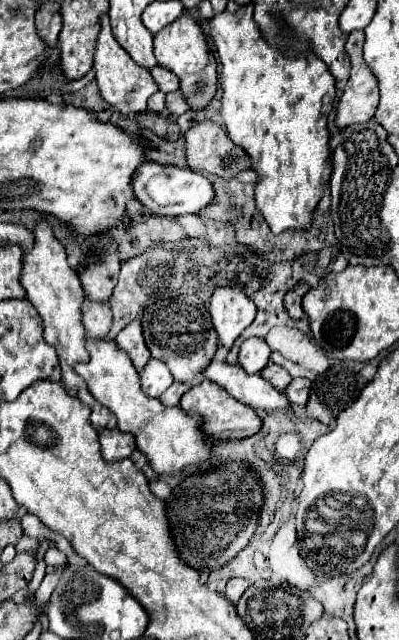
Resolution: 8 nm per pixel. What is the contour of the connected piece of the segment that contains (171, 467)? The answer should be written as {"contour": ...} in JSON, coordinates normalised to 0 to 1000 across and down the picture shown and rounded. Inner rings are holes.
{"contour":[[[221,528],[216,544],[226,550],[226,566],[185,572],[190,584],[216,594],[226,616],[291,647],[296,672],[326,675],[341,684],[341,700],[371,716],[391,741],[446,741],[466,731],[506,728],[531,716],[531,694],[506,672],[506,656],[486,647],[466,647],[446,634],[416,638],[401,625],[356,616],[346,581],[336,578],[326,559],[296,547],[286,531],[231,534]]]}

